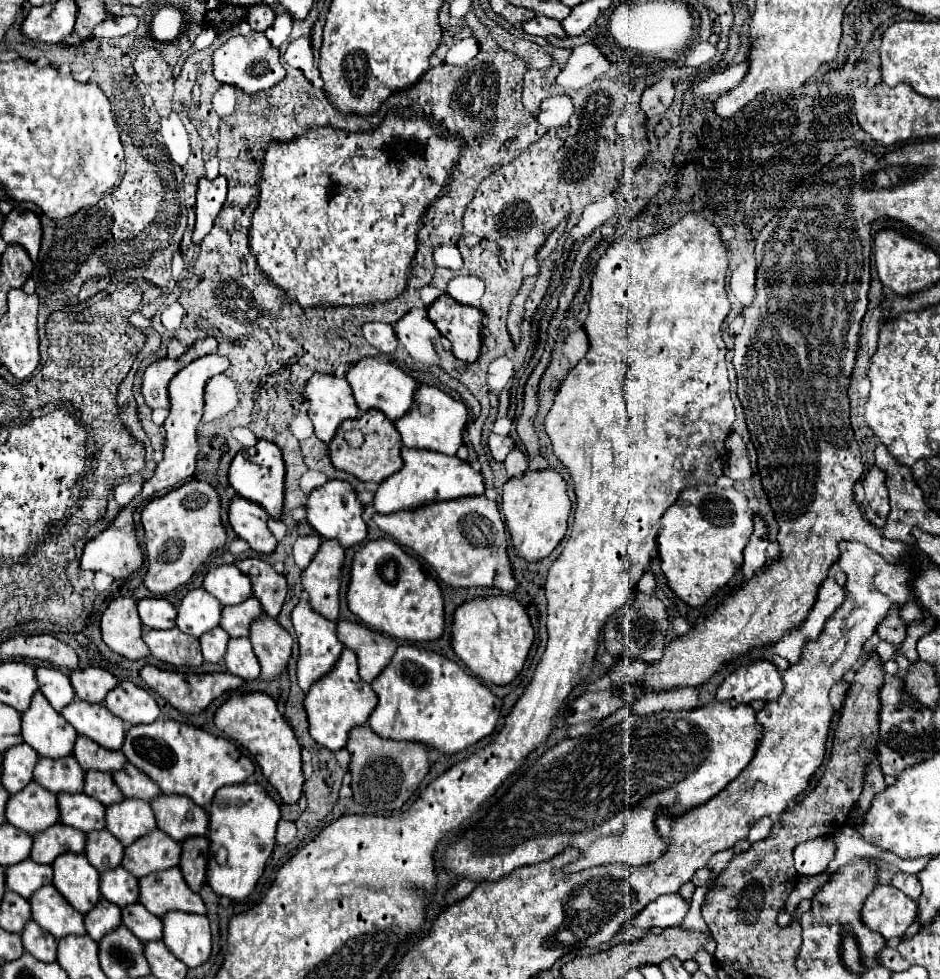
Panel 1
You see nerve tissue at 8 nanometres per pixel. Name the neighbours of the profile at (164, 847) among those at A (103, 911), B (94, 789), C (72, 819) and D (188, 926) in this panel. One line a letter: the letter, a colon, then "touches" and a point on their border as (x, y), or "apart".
A: apart
B: apart
C: apart
D: apart

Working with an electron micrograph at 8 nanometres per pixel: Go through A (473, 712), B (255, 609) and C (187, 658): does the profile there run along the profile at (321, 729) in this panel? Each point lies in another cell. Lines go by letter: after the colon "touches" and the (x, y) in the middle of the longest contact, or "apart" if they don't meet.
A: touches (376, 703)
B: apart
C: apart

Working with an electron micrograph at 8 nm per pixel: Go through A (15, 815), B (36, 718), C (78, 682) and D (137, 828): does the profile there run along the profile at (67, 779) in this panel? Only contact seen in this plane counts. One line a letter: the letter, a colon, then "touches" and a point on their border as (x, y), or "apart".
A: touches (44, 787)
B: touches (55, 758)
C: apart
D: apart

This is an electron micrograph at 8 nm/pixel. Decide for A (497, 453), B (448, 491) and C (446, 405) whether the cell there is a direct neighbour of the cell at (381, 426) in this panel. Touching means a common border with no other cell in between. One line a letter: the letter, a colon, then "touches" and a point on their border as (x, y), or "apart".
A: apart
B: touches (397, 470)
C: touches (398, 433)

